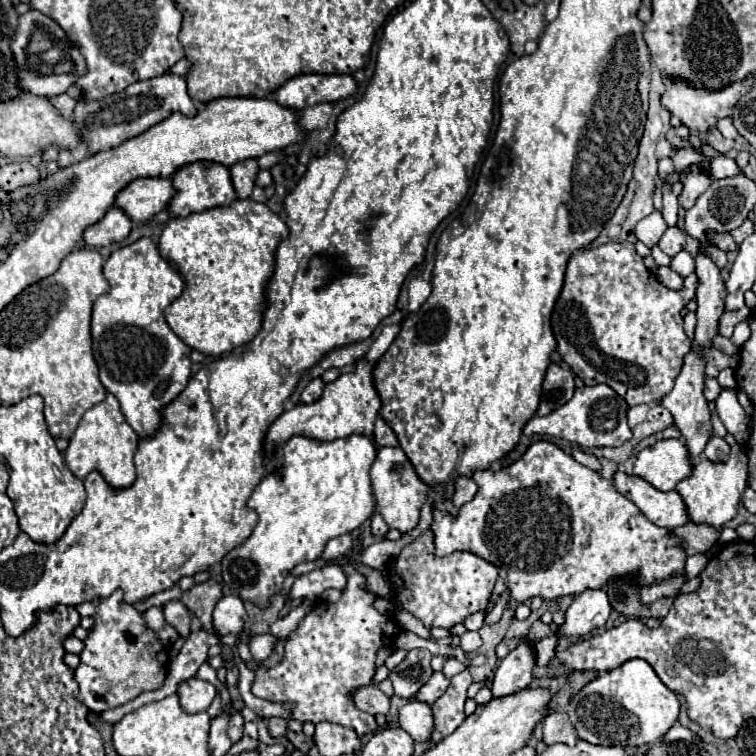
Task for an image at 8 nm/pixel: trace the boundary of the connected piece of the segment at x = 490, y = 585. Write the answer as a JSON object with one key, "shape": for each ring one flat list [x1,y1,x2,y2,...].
{"shape":[[430,529,400,551,400,555,392,561,388,574,396,598,394,603,422,619,428,629,450,629,452,625,462,623,464,617,484,611,498,579,498,569,474,553,458,551,448,557,436,557]]}

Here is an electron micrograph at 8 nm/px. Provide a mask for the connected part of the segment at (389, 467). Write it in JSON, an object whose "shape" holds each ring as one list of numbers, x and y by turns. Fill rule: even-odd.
{"shape":[[380,447,376,461,372,463,372,469,370,469,370,479,372,479,372,489,374,489,376,511,388,523,388,527,398,529,400,533,412,531,420,521,420,509,426,501,428,485,418,477,406,453,400,447]]}

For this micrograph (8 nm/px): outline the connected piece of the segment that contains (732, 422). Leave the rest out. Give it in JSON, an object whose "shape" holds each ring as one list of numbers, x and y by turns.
{"shape":[[722,389,720,397,716,401,716,411,718,411,718,417,722,419,724,427,728,429,728,433,732,433,736,437,736,441,740,445,744,445,750,437,750,417,738,403,736,391]]}

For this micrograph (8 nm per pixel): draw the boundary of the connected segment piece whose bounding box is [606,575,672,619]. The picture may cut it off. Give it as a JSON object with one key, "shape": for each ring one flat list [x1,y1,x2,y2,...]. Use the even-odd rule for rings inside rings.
{"shape":[[624,575,624,577,610,579,606,585,606,595,610,599,612,609,624,617,638,617,638,619,658,617,658,619,664,619,670,605,672,605,672,599,658,599,650,605,642,605,636,575]]}

